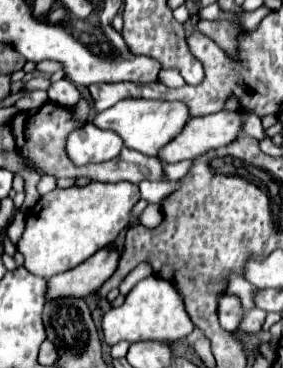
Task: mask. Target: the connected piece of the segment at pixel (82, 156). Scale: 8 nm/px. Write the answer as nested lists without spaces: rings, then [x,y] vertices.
[[[89,122],[77,128],[67,138],[67,156],[75,166],[99,164],[119,156],[123,148],[121,138],[115,132],[107,132]]]

